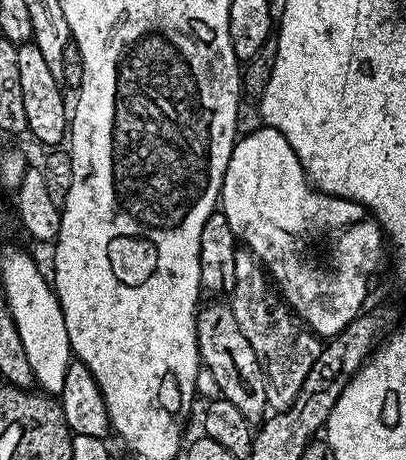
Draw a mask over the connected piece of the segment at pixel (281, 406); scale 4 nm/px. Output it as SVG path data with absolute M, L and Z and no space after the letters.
M239 249L236 256L236 280L228 298L240 330L252 346L266 374L267 404L271 411L287 410L304 384L304 376L320 356L323 343L319 335L304 328L293 310L282 301L263 265L249 250Z

